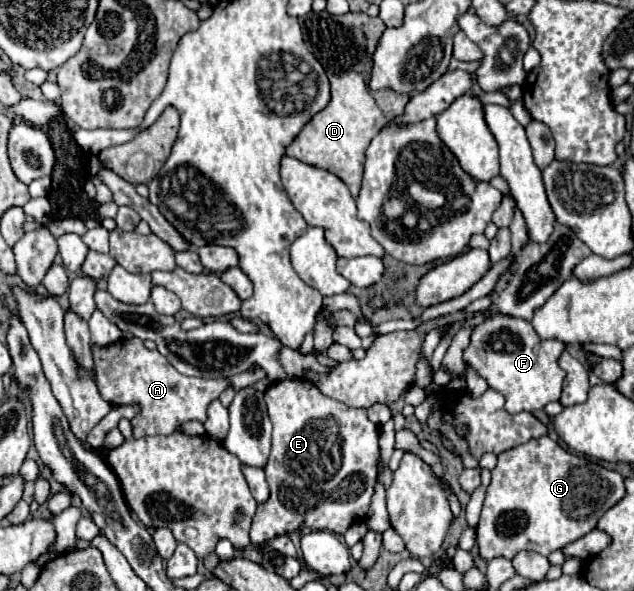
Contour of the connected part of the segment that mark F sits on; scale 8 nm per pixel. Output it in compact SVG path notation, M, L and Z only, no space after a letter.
M493 316L493 320L485 320L485 324L479 324L473 330L471 344L463 352L465 364L477 370L481 378L487 380L491 388L497 388L505 396L505 410L511 414L517 412L533 412L545 408L549 402L559 400L561 396L561 384L565 380L565 370L559 366L559 356L567 350L567 344L561 340L541 340L537 332L533 332L533 326L527 320L513 320L511 316Z

